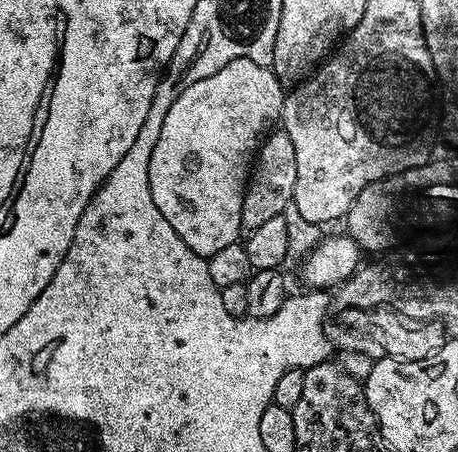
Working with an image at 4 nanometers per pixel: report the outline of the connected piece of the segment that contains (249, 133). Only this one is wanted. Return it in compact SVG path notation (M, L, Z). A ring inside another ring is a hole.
M232 59L220 67L216 75L192 83L192 87L172 103L168 115L164 115L164 127L160 127L160 139L156 139L156 147L152 147L152 163L148 163L148 187L160 215L172 223L172 231L176 231L198 257L211 257L224 247L239 244L246 185L259 146L271 132L273 121L277 122L282 116L283 98L284 86L273 68L252 63L252 59Z

